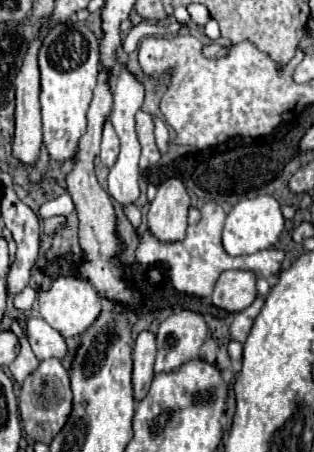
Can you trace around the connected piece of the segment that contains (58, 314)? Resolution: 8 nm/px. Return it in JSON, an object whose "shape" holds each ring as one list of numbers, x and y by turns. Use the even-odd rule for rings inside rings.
{"shape":[[56,277,48,289,40,291,40,297,38,297,42,319,50,327,60,331,60,335,64,339,78,337,96,321,96,317,100,313,100,301,102,299,98,297,96,289,88,281,78,279,78,277]]}

